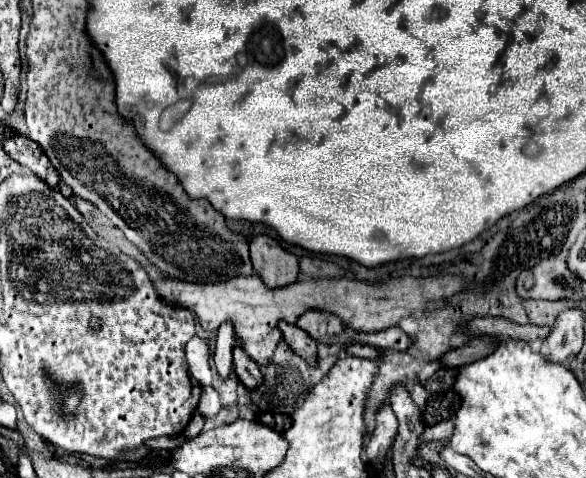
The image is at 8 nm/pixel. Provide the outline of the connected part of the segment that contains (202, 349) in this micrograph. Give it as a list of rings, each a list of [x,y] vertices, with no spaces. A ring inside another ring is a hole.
[[[190,339],[188,345],[186,345],[186,361],[190,365],[190,373],[202,385],[208,385],[210,379],[212,379],[212,371],[210,371],[208,359],[210,359],[208,343],[204,339]]]

